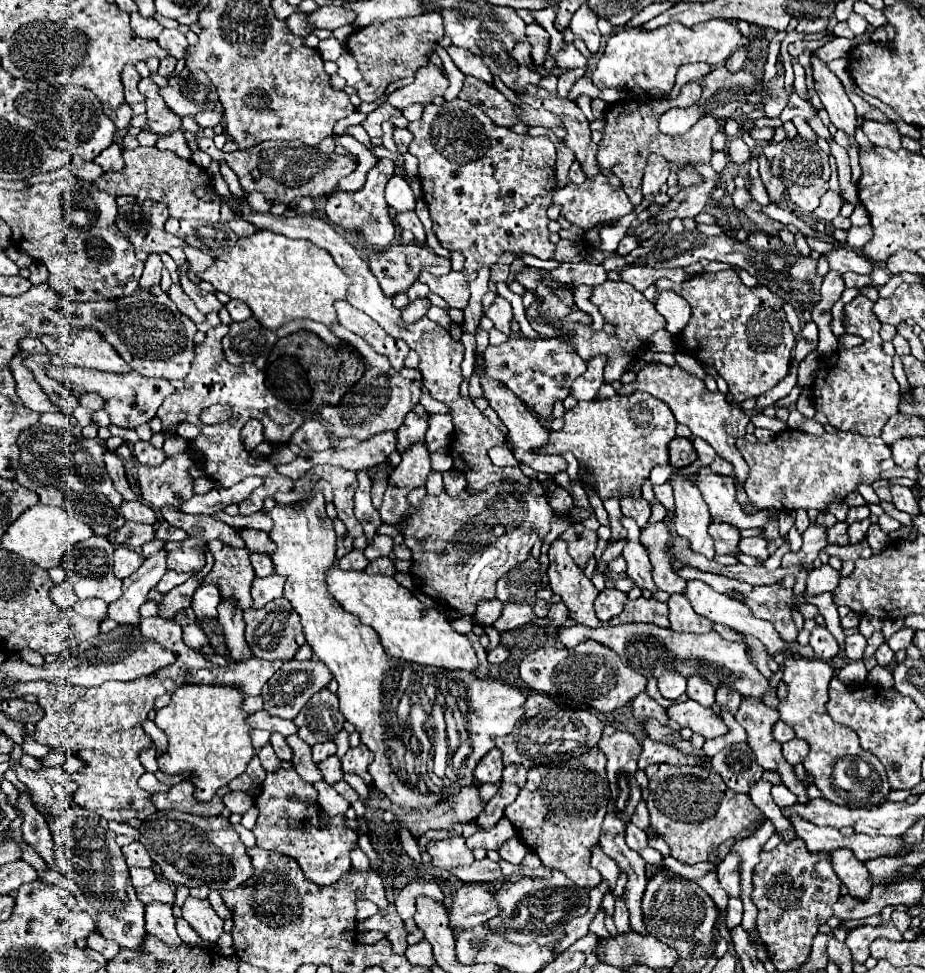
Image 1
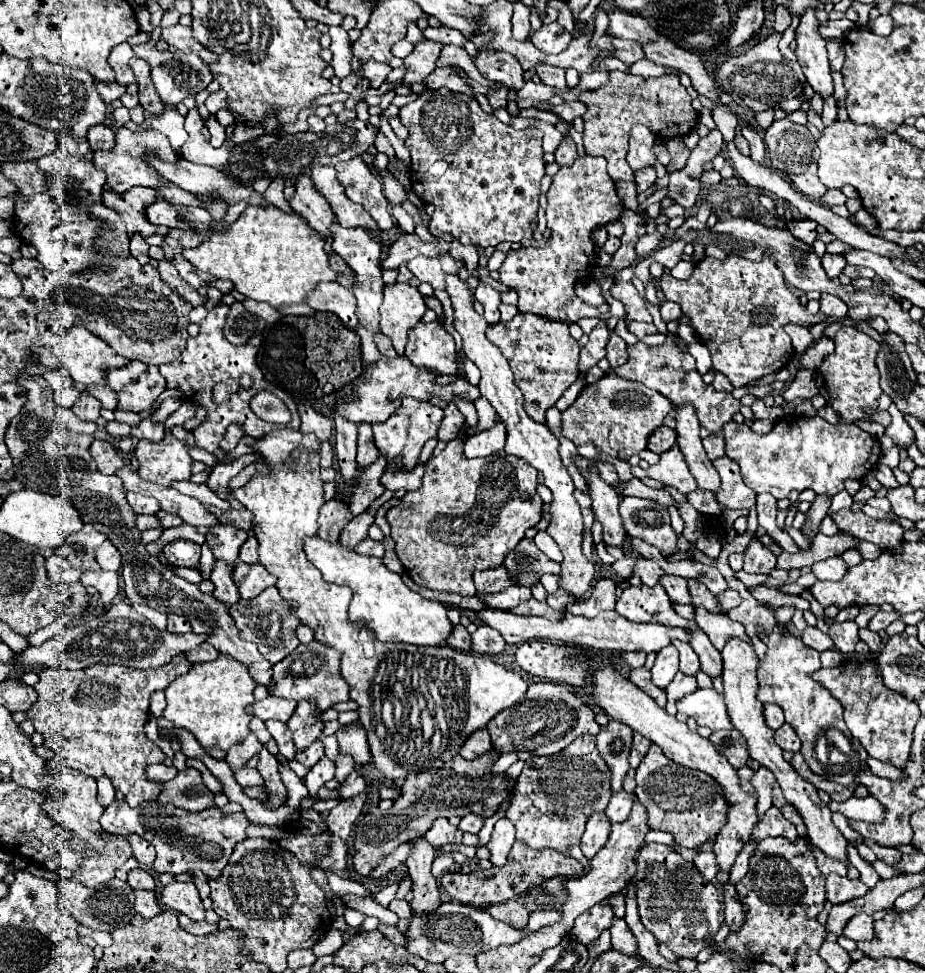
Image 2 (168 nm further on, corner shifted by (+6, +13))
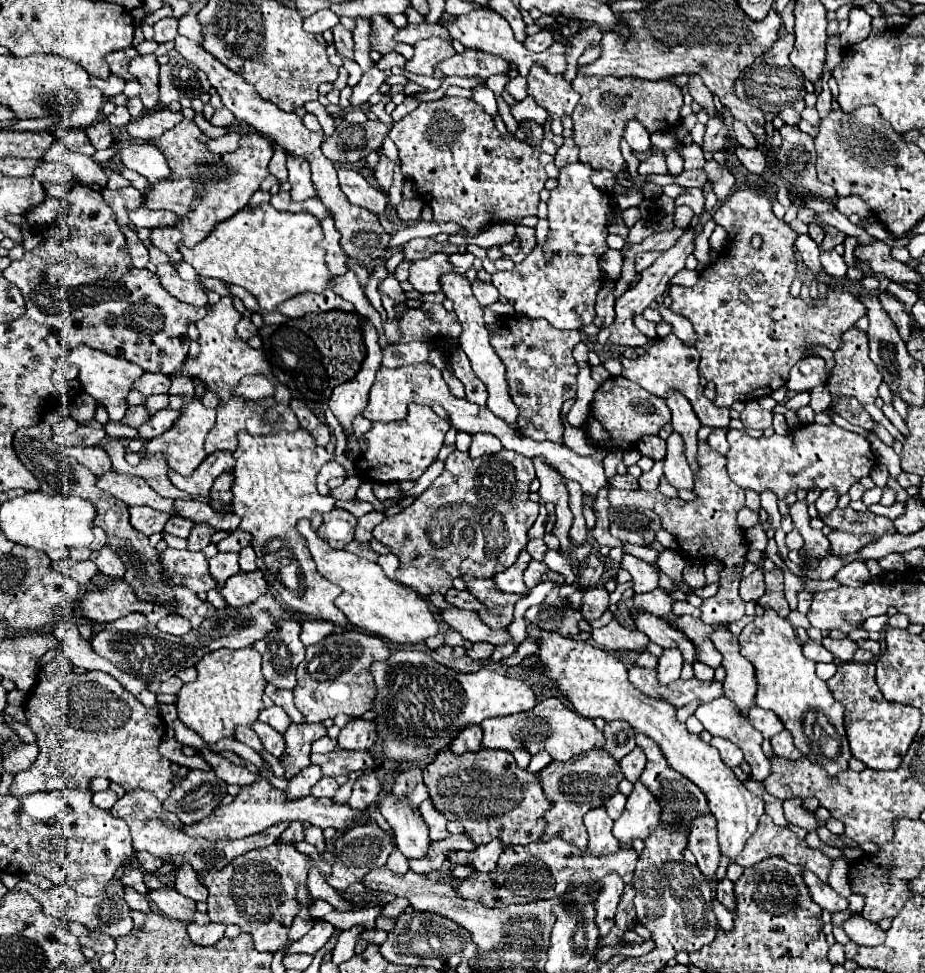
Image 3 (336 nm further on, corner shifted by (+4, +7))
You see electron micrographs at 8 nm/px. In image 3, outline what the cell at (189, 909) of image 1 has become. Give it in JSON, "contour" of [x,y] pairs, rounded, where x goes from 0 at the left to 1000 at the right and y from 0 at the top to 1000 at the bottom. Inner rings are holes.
{"contour":[[[187,912],[181,914],[170,914],[170,916],[161,916],[159,918],[161,926],[165,926],[170,930],[172,936],[176,936],[181,942],[198,947],[198,949],[206,949],[209,940],[213,938],[213,928],[200,920],[196,920],[194,916],[189,916]]]}

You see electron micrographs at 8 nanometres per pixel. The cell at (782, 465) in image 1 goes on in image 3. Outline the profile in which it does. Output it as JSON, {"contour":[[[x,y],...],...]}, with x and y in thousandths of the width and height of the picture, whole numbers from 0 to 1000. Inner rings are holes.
{"contour":[[[875,435],[862,441],[855,441],[851,447],[821,449],[814,451],[803,443],[788,441],[786,453],[790,457],[786,466],[786,484],[788,490],[801,503],[814,503],[825,507],[834,503],[842,513],[849,513],[862,503],[905,503],[907,509],[914,509],[922,496],[937,490],[948,476],[939,453],[922,443],[914,443],[905,437],[885,437]]]}

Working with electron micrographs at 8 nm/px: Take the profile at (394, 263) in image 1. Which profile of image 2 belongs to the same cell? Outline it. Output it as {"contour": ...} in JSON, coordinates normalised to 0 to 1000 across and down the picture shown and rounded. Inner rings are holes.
{"contour":[[[449,239],[446,242],[434,242],[425,252],[423,258],[418,262],[418,266],[414,268],[412,276],[429,276],[436,268],[444,268],[451,262],[459,262],[459,264],[472,264],[485,258],[485,250],[459,250],[455,248]]]}

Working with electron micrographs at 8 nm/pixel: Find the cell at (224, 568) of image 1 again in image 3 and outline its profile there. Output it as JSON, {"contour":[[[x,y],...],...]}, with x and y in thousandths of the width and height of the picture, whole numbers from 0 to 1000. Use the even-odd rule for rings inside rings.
{"contour":[[[256,544],[256,546],[248,548],[245,554],[235,558],[235,566],[239,566],[239,568],[243,568],[243,566],[261,566],[261,562],[267,562],[269,558],[271,558],[271,550],[267,546]]]}

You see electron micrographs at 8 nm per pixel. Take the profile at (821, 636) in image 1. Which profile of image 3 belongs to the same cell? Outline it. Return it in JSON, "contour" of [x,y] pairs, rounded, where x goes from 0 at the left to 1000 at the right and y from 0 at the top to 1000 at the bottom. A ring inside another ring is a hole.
{"contour":[[[877,657],[868,663],[868,671],[870,671],[870,675],[875,675],[879,679],[892,679],[892,681],[896,681],[896,679],[903,677],[898,673],[898,669],[894,669],[885,659],[877,659]]]}

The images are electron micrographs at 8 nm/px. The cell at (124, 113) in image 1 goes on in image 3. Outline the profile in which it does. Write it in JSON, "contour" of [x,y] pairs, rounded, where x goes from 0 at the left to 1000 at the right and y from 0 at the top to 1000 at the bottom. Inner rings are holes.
{"contour":[[[120,77],[118,81],[109,83],[109,89],[107,89],[107,91],[111,94],[111,98],[114,98],[116,102],[120,102],[120,100],[124,100],[124,98],[133,96],[133,87],[135,87],[135,83],[133,83],[133,81],[129,81],[129,79]]]}

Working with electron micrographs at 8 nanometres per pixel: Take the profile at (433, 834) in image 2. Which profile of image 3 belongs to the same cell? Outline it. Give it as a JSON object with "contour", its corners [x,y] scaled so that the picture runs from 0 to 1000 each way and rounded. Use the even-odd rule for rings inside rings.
{"contour":[[[457,823],[453,827],[453,836],[459,842],[464,854],[466,854],[466,864],[475,864],[475,862],[483,862],[485,854],[483,854],[483,842],[479,838],[475,838],[475,834],[470,834],[470,829],[466,829],[466,823]]]}

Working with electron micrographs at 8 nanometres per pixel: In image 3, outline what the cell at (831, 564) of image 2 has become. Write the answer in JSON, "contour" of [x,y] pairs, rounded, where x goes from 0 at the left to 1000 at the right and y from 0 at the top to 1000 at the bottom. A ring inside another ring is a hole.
{"contour":[[[922,577],[922,579],[916,579],[911,581],[905,589],[903,589],[903,597],[907,597],[909,601],[916,601],[916,603],[931,603],[937,599],[937,595],[942,593],[939,585],[935,579],[931,577]]]}

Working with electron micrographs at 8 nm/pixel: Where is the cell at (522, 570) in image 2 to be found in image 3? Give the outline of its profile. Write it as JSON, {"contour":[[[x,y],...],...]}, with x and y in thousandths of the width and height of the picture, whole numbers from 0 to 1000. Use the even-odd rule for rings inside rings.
{"contour":[[[578,554],[578,556],[572,556],[572,558],[570,558],[568,566],[570,566],[570,568],[572,568],[572,570],[578,575],[578,577],[587,577],[591,562],[589,562],[587,554]]]}

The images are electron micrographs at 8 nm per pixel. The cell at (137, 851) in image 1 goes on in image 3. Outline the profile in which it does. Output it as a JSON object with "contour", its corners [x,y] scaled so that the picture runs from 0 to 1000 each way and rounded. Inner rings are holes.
{"contour":[[[150,875],[150,877],[146,877],[146,879],[148,879],[150,889],[152,889],[152,891],[155,891],[155,895],[159,895],[159,897],[168,897],[168,895],[176,889],[176,885],[174,885],[174,883],[170,883],[170,881],[161,879],[159,875]]]}

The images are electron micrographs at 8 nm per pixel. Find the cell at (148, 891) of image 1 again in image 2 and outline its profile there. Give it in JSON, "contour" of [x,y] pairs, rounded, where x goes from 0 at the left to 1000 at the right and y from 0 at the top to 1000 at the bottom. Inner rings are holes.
{"contour":[[[150,891],[144,893],[144,895],[139,895],[137,908],[144,914],[159,914],[159,916],[165,916],[168,914],[168,903],[163,901],[163,897],[159,897],[157,893],[150,893]]]}

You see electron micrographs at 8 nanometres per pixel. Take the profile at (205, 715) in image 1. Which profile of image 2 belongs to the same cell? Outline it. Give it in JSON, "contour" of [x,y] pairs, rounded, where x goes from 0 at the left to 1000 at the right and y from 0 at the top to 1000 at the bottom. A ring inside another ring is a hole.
{"contour":[[[237,671],[232,679],[211,681],[204,692],[194,694],[181,708],[178,737],[211,755],[217,768],[237,768],[245,772],[250,766],[263,762],[269,755],[269,741],[274,739],[269,725],[276,723],[274,708],[278,700],[269,694],[263,681]]]}

